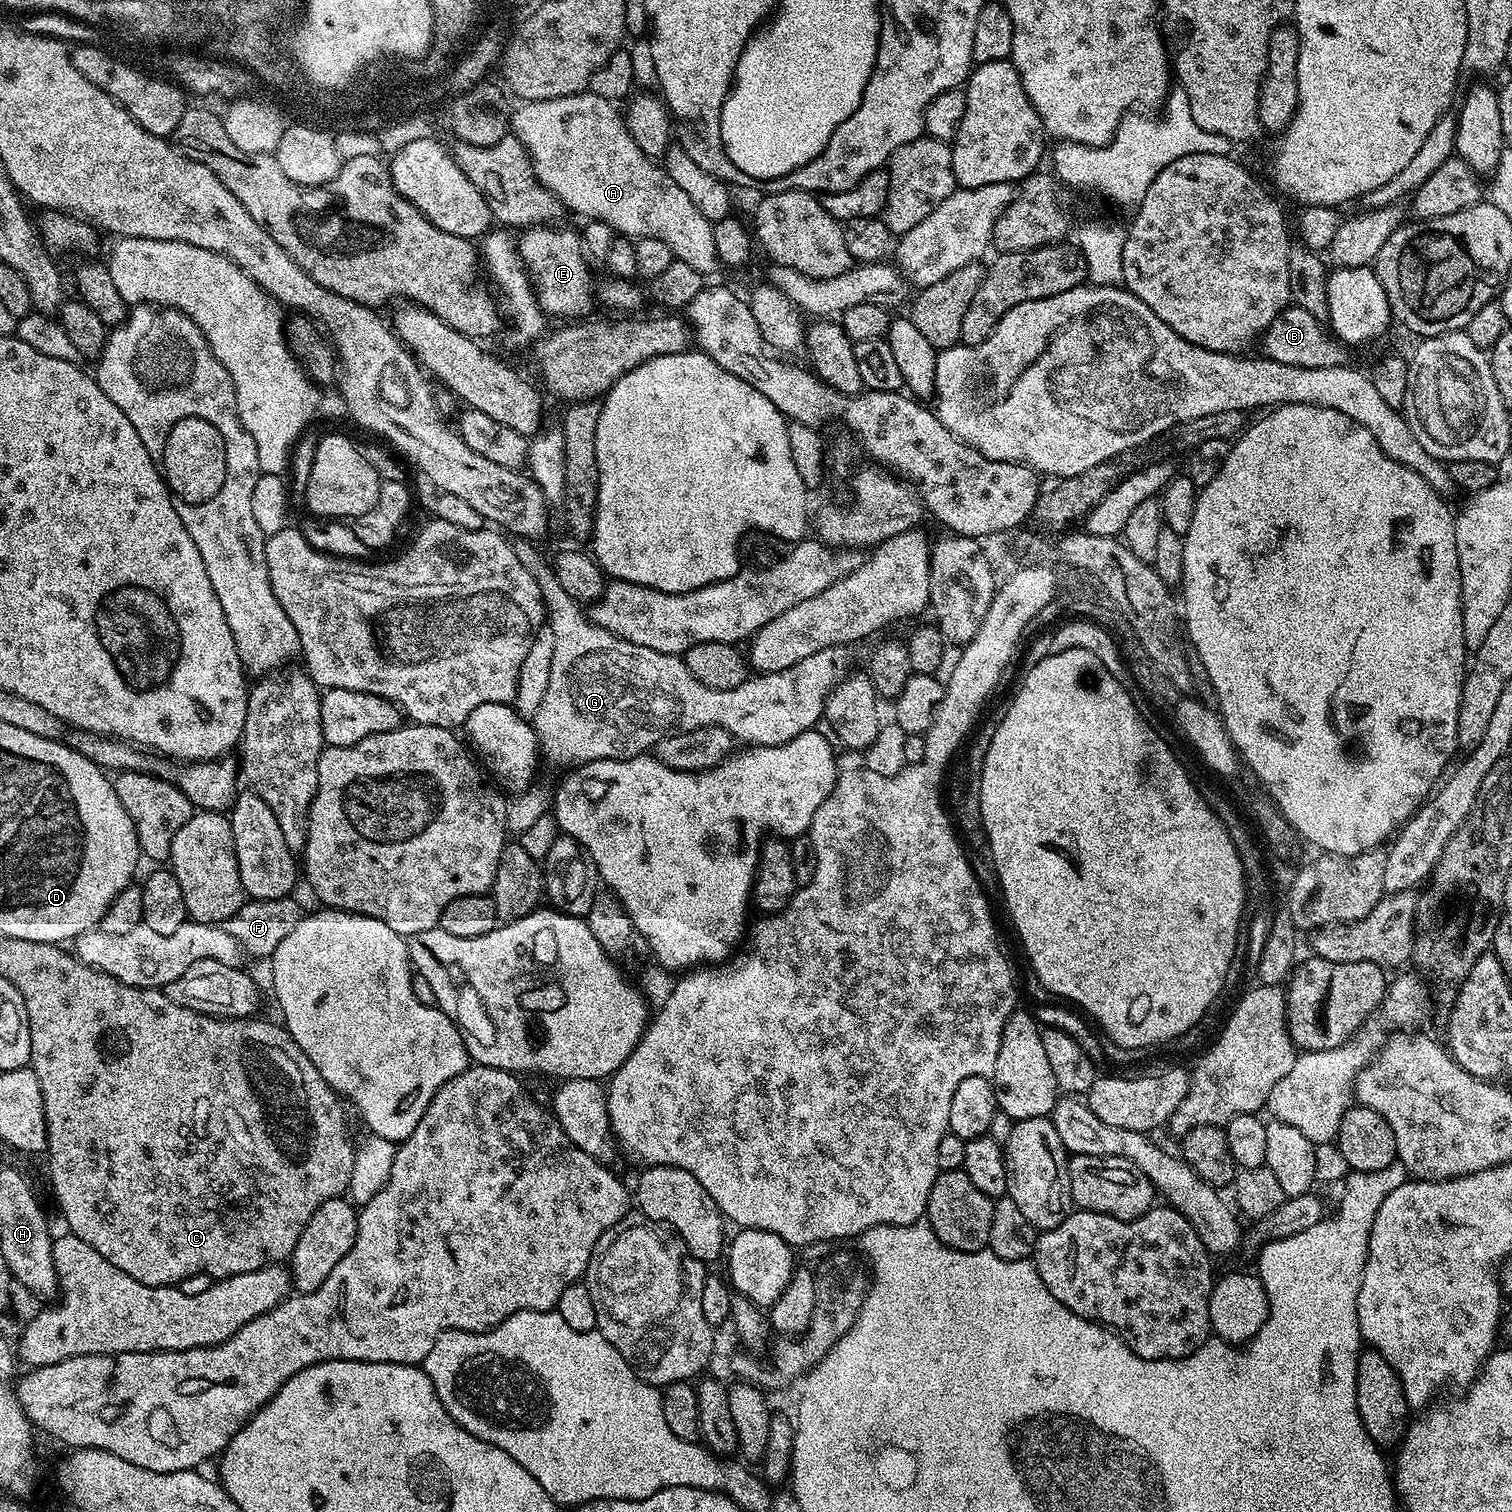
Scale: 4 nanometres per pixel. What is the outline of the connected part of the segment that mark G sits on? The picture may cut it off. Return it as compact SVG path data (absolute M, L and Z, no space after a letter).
M548 574L548 577L538 579L538 590L544 599L547 627L554 630L554 659L550 665L550 683L546 686L546 694L542 697L538 710L530 717L530 728L531 731L532 728L536 731L536 736L540 739L540 748L544 751L545 758L552 764L579 766L589 764L595 760L628 760L632 756L645 755L649 750L655 749L660 740L669 739L677 732L694 731L706 726L722 726L726 730L730 730L730 734L737 741L745 740L743 743L748 746L778 746L779 744L785 744L794 738L798 738L798 734L815 729L816 723L823 717L826 698L838 687L840 681L849 675L851 669L848 668L852 664L852 656L848 653L851 651L845 645L839 644L833 648L818 650L818 654L810 654L810 658L802 658L802 662L794 662L794 666L786 666L786 670L749 675L748 680L742 682L742 686L738 686L734 690L710 690L710 686L702 686L702 682L698 682L698 678L694 678L694 674L690 674L690 670L685 666L680 656L662 654L658 650L650 650L646 646L634 646L634 642L626 642L592 623L580 601L570 598L570 594L566 594L566 590L562 590L562 582L558 582L555 574Z

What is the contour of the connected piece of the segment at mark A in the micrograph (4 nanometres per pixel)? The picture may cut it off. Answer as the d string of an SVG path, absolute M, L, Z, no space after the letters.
M583 91L566 98L550 98L549 100L529 100L519 105L521 108L511 113L510 128L516 137L522 142L522 146L528 151L528 156L532 160L532 168L536 171L536 177L542 182L542 186L546 186L555 194L564 205L569 213L577 212L578 215L584 216L588 220L601 220L611 225L612 231L629 238L662 238L662 242L666 242L672 248L675 259L694 266L694 270L698 270L706 278L711 277L711 272L721 271L722 265L718 258L718 249L714 246L714 230L712 229L713 221L706 218L706 214L702 214L702 210L698 210L698 206L694 206L694 202L690 202L687 194L675 184L674 178L670 178L670 174L662 167L653 157L647 156L638 146L638 142L634 140L628 129L625 117L622 115L613 101L606 98L598 98L593 92Z

